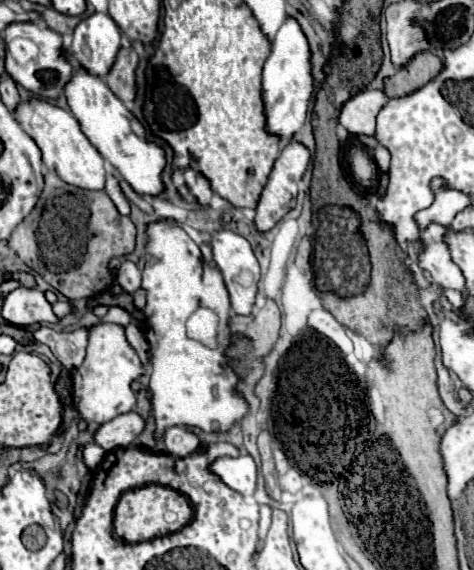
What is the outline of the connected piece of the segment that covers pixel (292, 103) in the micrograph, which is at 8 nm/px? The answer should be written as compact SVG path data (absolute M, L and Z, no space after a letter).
M286 19L272 43L272 53L264 65L262 73L262 101L266 113L266 131L280 137L282 143L292 141L308 113L308 103L312 97L312 75L310 75L310 47L294 19Z

